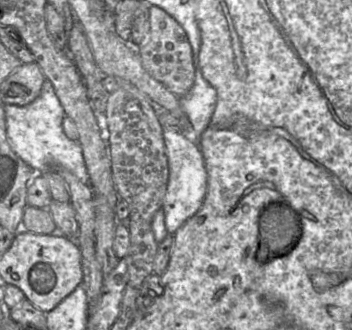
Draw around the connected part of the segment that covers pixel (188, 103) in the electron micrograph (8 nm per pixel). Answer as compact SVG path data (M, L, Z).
M200 67L195 68L195 81L190 91L179 97L182 110L194 127L197 117L203 119L204 127L208 126L216 105L216 91L208 83L201 72Z

